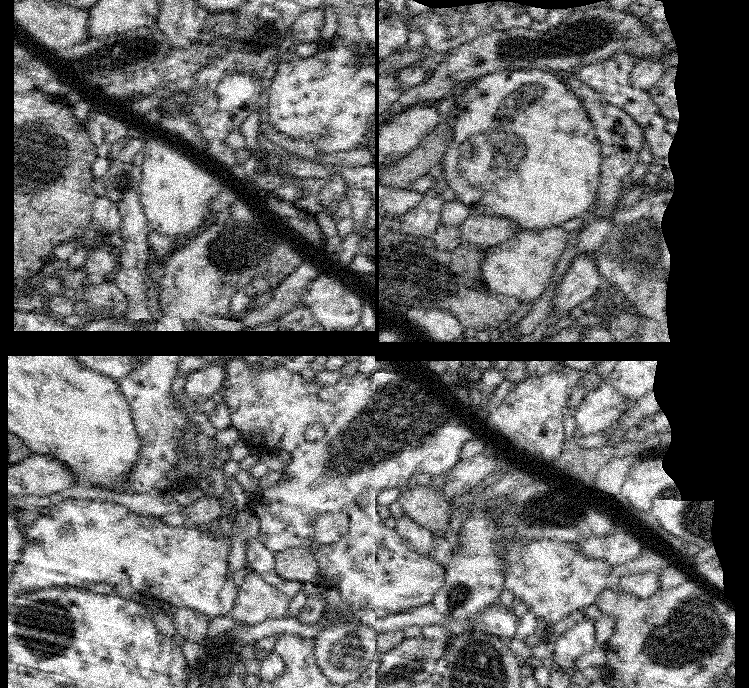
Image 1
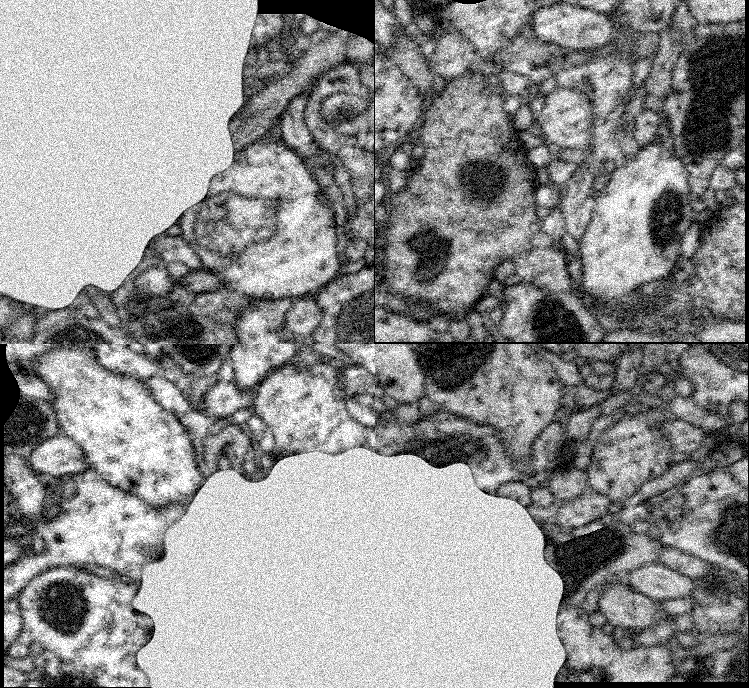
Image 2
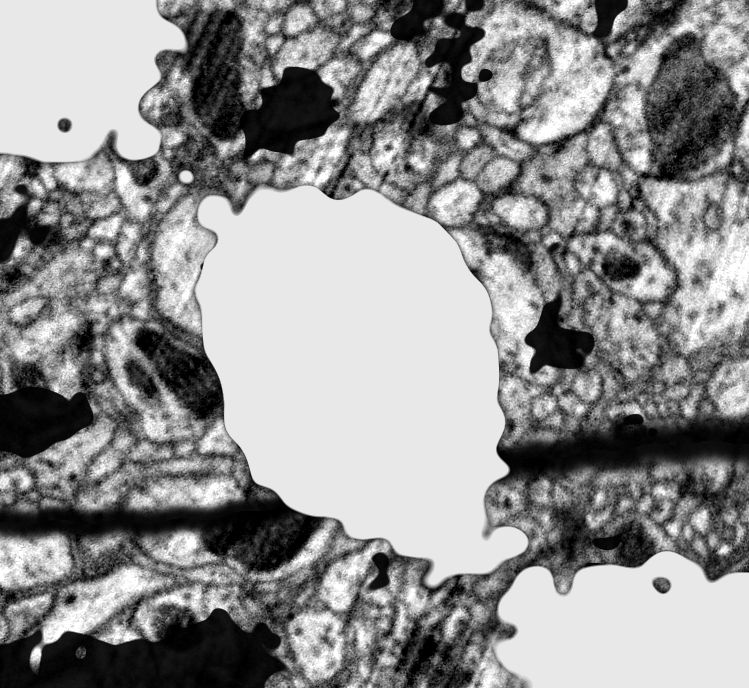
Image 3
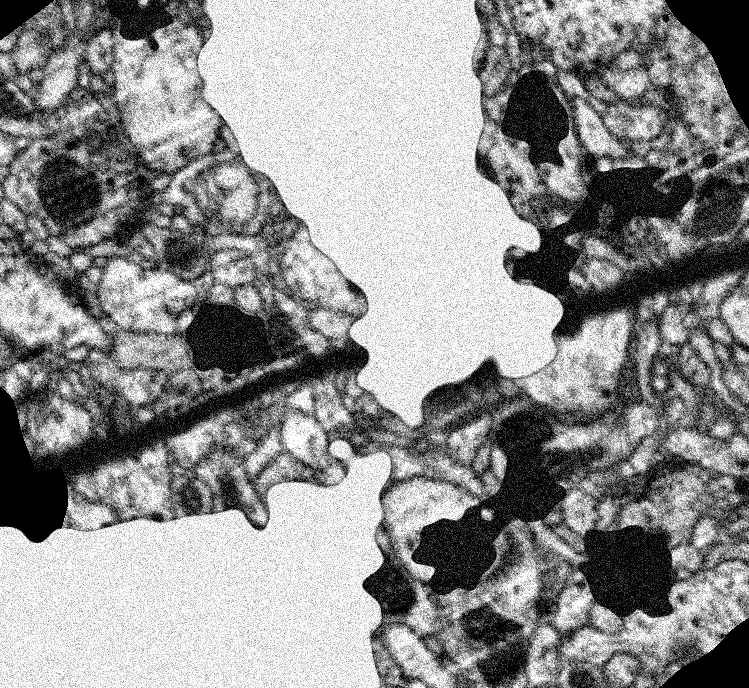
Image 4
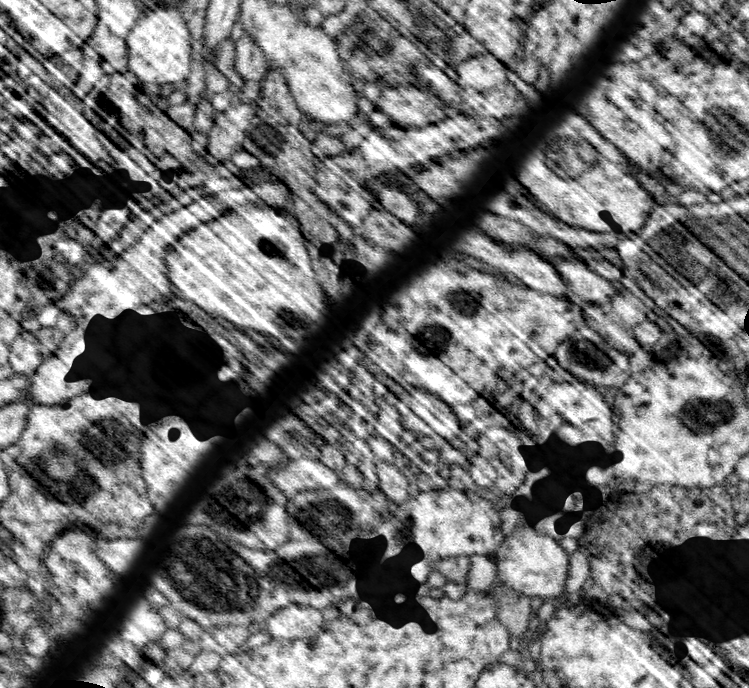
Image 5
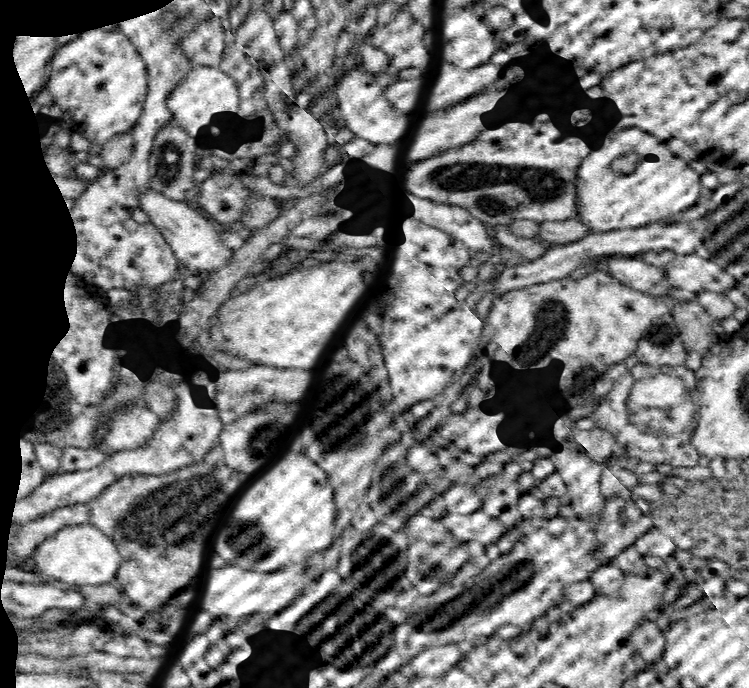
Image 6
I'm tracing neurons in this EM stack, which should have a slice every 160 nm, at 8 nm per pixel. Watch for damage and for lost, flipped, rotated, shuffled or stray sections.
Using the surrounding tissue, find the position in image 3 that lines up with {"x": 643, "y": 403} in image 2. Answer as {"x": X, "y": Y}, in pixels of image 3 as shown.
{"x": 628, "y": 256}

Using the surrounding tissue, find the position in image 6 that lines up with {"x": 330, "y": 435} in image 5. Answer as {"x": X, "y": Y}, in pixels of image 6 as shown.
{"x": 453, "y": 489}

